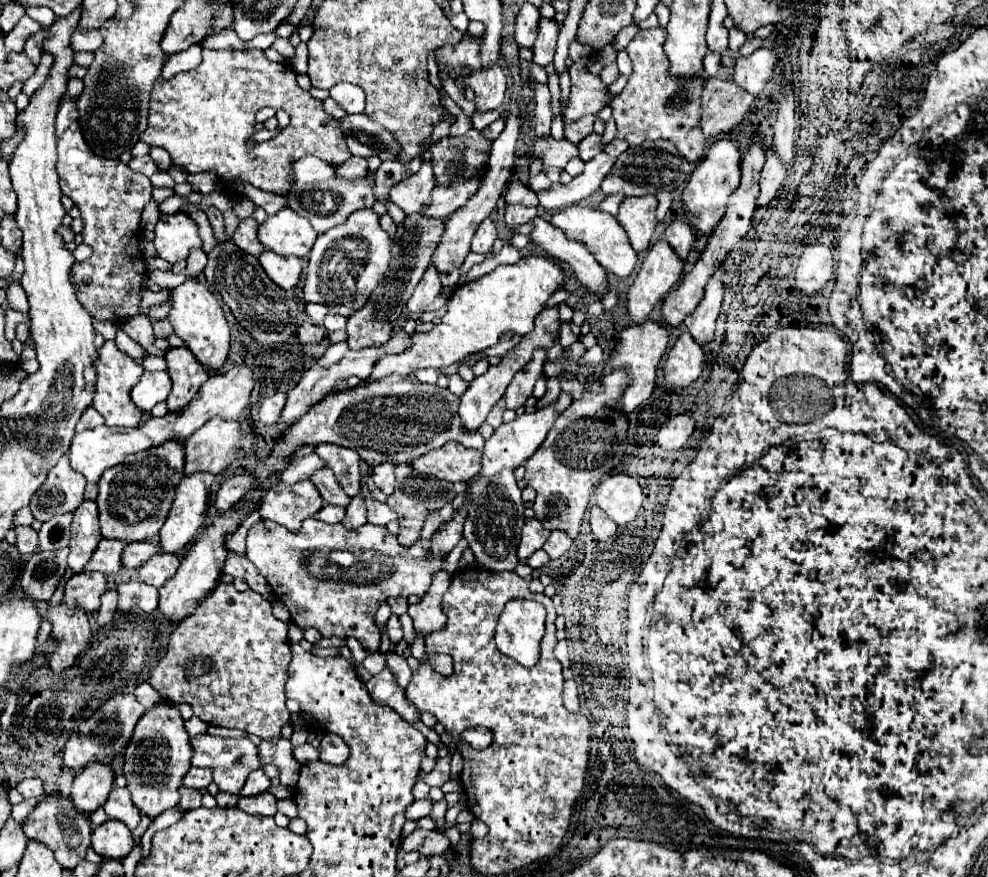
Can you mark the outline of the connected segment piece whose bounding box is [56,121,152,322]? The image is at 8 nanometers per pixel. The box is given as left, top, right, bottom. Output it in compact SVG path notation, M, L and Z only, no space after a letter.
M78 121L71 124L62 136L58 138L58 162L56 162L58 182L66 196L72 198L76 208L80 210L80 218L84 222L82 238L84 244L92 248L92 256L84 262L76 262L72 266L72 286L76 286L78 302L88 310L88 314L96 320L128 320L140 312L142 302L142 290L144 290L144 264L134 262L140 260L140 216L146 206L146 202L152 198L152 184L144 174L134 174L126 164L120 160L106 160L98 154L92 154L88 150L88 144L84 142L80 134Z

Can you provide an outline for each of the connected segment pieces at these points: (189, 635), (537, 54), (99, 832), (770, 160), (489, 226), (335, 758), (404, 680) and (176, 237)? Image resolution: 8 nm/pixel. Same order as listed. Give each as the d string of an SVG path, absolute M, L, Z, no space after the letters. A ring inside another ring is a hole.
M220 582L188 618L180 620L172 632L168 652L152 670L148 684L174 704L190 704L194 716L206 724L240 728L248 734L276 740L280 736L280 728L290 722L290 710L286 708L284 694L290 656L288 622L282 622L272 614L272 604L252 590L238 592L232 584Z
M540 18L538 38L536 38L536 44L532 48L534 62L538 66L552 64L552 58L554 58L554 52L556 52L556 42L558 42L558 24L556 24L556 20Z
M106 820L102 826L98 826L92 832L92 848L102 858L122 860L134 848L134 838L132 838L132 832L128 830L128 826L124 826L124 822Z
M774 148L766 150L766 164L760 172L760 196L756 198L756 206L768 206L772 198L776 198L782 182L786 178L786 168L782 166L782 162L776 158Z
M490 218L484 220L484 222L478 226L478 232L476 232L474 238L472 238L472 252L482 252L482 254L486 254L486 252L492 248L492 244L494 244L496 238L498 238L498 236L496 236L494 222L492 222Z
M326 734L320 742L320 760L328 762L328 764L344 764L350 756L350 748L348 744L336 736L336 734Z
M388 652L388 654L386 654L386 662L388 662L388 668L390 668L390 672L394 674L396 682L398 682L402 688L406 688L408 682L412 680L412 670L408 668L406 660L400 658L398 654L390 654L390 652Z
M186 214L162 216L156 224L156 238L154 238L156 252L162 260L176 264L178 260L188 258L192 248L200 248L202 240L198 236L198 226Z

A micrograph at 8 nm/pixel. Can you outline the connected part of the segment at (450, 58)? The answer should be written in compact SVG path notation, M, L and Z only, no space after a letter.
M468 34L456 44L436 50L436 64L440 72L456 78L464 78L464 68L470 68L470 74L482 68L480 64L480 38L468 38Z

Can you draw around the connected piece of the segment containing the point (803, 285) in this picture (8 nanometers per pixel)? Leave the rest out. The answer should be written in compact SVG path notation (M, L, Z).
M806 246L796 268L796 288L804 294L818 294L832 278L832 250L826 246Z

